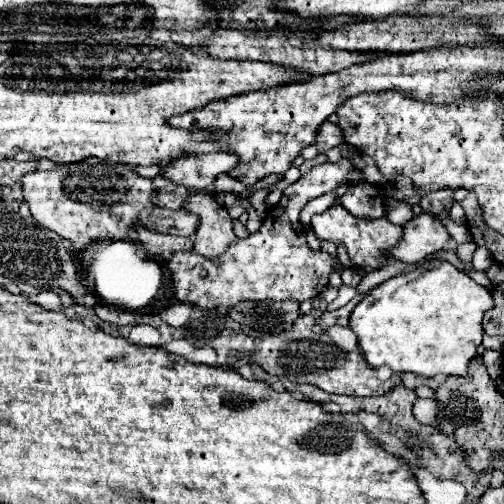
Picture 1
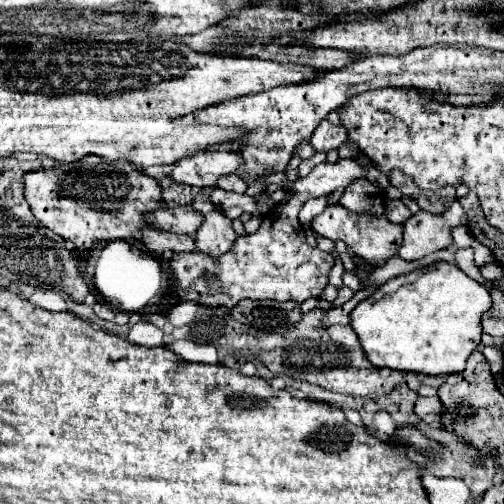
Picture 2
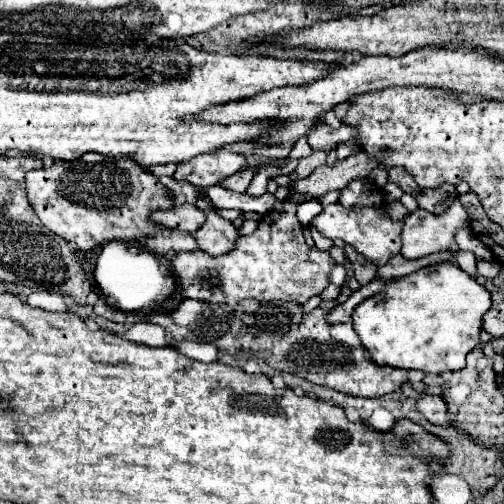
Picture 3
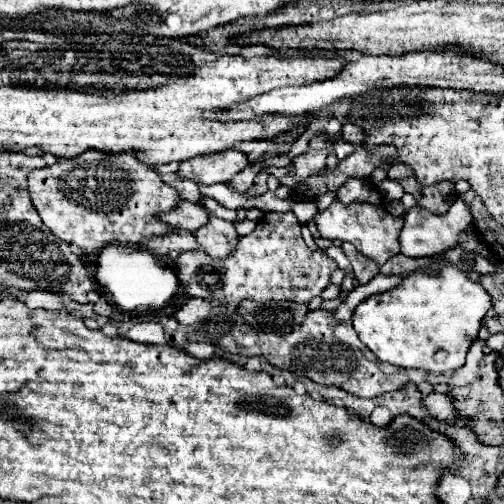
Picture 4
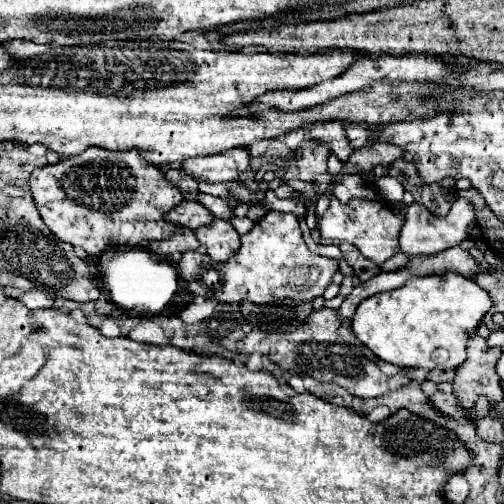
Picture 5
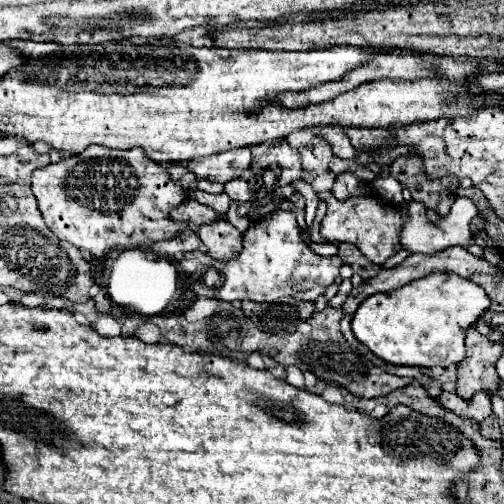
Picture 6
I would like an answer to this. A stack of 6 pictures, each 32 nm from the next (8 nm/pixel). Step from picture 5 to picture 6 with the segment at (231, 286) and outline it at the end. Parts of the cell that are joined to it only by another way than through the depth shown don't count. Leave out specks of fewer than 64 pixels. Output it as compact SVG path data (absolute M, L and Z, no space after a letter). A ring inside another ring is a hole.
M274 212L266 216L266 220L262 220L256 228L244 232L244 248L240 256L230 262L212 260L212 256L198 250L188 252L180 262L180 268L194 294L204 298L222 298L226 302L246 298L254 302L276 302L282 296L294 296L296 300L316 300L318 296L324 296L330 284L334 284L340 266L340 256L324 258L302 244L300 228L292 212ZM208 268L218 272L218 286L204 284L204 272L208 272Z

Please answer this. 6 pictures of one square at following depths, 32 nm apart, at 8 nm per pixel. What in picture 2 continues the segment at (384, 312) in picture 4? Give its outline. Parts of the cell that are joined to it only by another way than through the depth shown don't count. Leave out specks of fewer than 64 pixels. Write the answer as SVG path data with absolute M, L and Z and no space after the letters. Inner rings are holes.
M434 262L434 266L430 266L430 268L420 268L420 270L414 270L414 272L410 272L410 274L392 278L392 280L388 280L386 284L382 284L370 298L362 300L362 302L352 310L352 314L350 314L352 322L350 322L350 324L352 324L354 332L358 334L360 344L362 344L362 348L364 348L368 360L370 360L372 364L376 364L378 368L388 366L388 368L392 368L392 370L406 370L406 372L412 370L412 372L422 372L422 374L452 374L452 372L462 372L464 366L466 366L466 358L478 348L480 336L482 336L482 324L480 324L480 320L482 320L482 314L484 314L486 310L490 310L490 308L492 308L490 292L488 292L482 284L478 284L476 280L472 280L470 276L466 276L456 264Z

